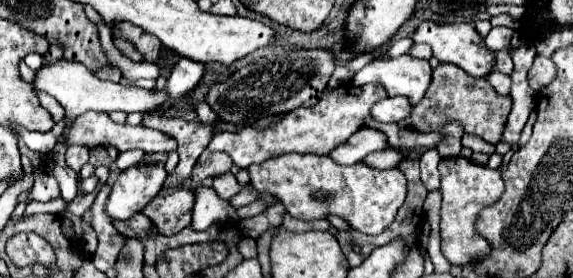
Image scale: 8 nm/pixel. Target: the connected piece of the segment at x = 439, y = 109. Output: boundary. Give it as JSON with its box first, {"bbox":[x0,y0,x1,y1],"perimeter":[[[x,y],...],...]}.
{"bbox":[399,64,511,144],"perimeter":[[[439,64],[433,70],[433,80],[425,98],[413,108],[411,116],[401,120],[399,124],[415,126],[419,132],[431,132],[433,128],[439,128],[447,120],[457,120],[463,124],[465,132],[477,134],[483,140],[497,144],[509,112],[511,112],[511,98],[499,96],[485,78],[473,78],[453,64]]]}

